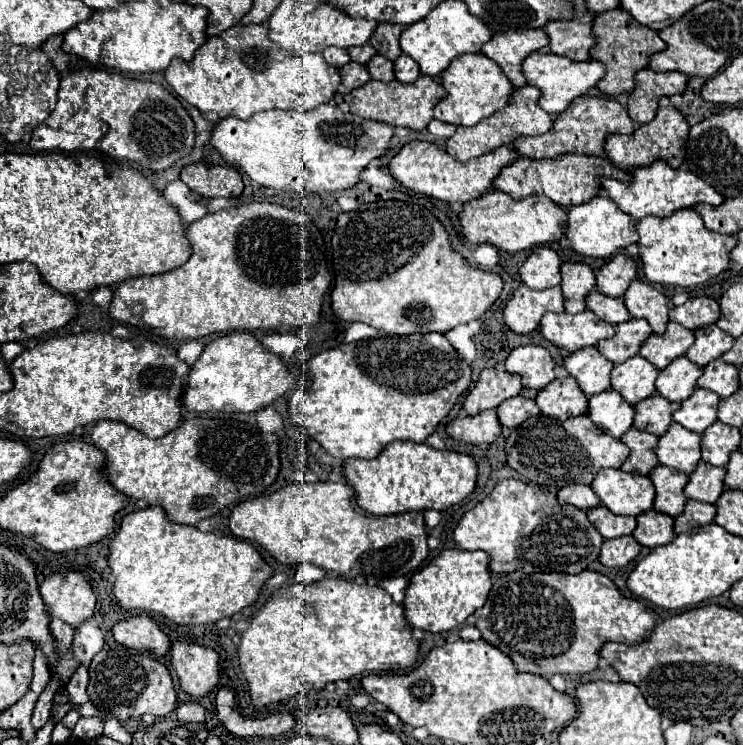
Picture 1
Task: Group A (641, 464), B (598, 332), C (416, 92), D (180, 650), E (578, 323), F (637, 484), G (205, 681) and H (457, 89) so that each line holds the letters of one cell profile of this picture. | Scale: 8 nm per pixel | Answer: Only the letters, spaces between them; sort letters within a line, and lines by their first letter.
A
B E
C
D G
F
H

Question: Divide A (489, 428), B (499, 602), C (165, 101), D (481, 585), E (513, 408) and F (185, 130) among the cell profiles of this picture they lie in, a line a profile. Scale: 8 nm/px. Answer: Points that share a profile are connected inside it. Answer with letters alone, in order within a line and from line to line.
A
B
C F
D
E

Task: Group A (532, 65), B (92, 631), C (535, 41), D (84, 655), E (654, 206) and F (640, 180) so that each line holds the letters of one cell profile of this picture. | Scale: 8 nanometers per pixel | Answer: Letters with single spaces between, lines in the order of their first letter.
A
B D
C
E F

